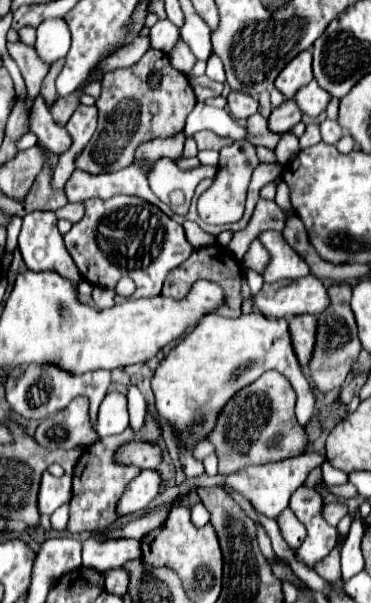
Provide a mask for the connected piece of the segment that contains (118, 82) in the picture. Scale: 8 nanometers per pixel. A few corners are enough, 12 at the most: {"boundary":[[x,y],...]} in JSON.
{"boundary":[[161,50],[103,76],[75,166],[127,168],[197,100]]}

